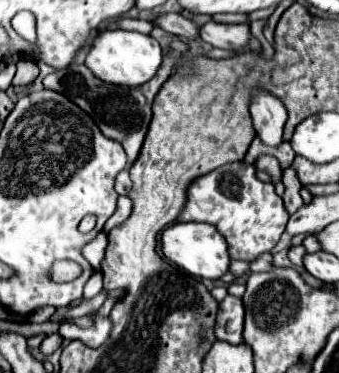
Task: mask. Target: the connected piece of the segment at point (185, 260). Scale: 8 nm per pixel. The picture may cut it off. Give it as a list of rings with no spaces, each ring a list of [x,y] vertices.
[[[175,223],[169,225],[161,235],[161,253],[177,267],[201,279],[219,279],[229,269],[229,253],[223,235],[209,223]]]

